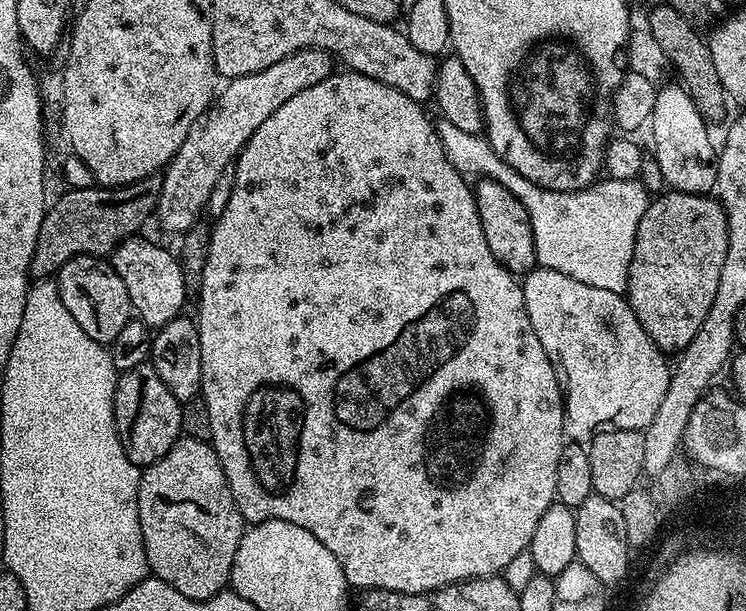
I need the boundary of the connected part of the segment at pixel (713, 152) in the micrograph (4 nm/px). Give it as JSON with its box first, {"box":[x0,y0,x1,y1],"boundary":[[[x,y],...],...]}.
{"box":[650,82,718,193],"boundary":[[[676,82],[667,84],[656,93],[650,121],[653,148],[651,151],[669,189],[677,192],[711,193],[716,186],[718,148],[715,143],[712,145],[712,136],[708,133],[710,124],[698,112],[690,94],[683,86]]]}

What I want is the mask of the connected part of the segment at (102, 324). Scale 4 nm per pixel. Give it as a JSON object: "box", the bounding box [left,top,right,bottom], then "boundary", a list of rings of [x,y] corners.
{"box":[54,257,133,346],"boundary":[[[72,257],[61,266],[54,279],[66,310],[70,310],[74,322],[78,322],[78,326],[82,326],[82,330],[86,330],[86,334],[90,334],[94,342],[111,346],[114,338],[118,338],[122,326],[133,319],[132,303],[130,294],[126,294],[126,285],[122,283],[122,278],[118,278],[111,263],[105,262],[101,257]]]}

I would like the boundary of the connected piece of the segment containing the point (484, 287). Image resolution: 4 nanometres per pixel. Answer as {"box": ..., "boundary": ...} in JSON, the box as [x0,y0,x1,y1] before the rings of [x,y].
{"box":[194,70,566,594],"boundary":[[[351,70],[337,71],[314,86],[306,86],[306,90],[298,90],[298,94],[290,98],[290,102],[282,102],[282,106],[278,106],[278,110],[274,110],[274,114],[270,114],[270,118],[266,118],[266,122],[262,122],[258,130],[254,130],[254,134],[234,161],[234,190],[230,194],[230,202],[226,202],[226,210],[222,210],[222,214],[215,217],[213,224],[216,225],[211,225],[210,228],[204,269],[198,276],[200,313],[195,313],[194,316],[200,343],[200,392],[206,406],[210,406],[210,443],[218,454],[218,462],[230,486],[230,494],[245,521],[249,525],[255,525],[266,520],[280,519],[305,527],[341,563],[342,572],[353,589],[385,588],[402,594],[433,592],[445,588],[448,584],[503,573],[504,568],[510,566],[512,559],[528,551],[542,514],[546,514],[549,506],[557,503],[558,458],[562,458],[566,443],[564,393],[554,374],[550,358],[546,358],[546,350],[542,350],[542,342],[538,342],[538,334],[534,334],[530,326],[521,281],[511,272],[507,272],[498,262],[498,258],[494,258],[494,254],[490,254],[490,246],[486,246],[486,234],[482,234],[482,222],[478,218],[473,185],[450,162],[440,141],[440,135],[436,132],[433,117],[428,117],[420,108],[423,107],[417,101],[394,90],[394,86],[386,86],[374,78],[366,78]]]}

